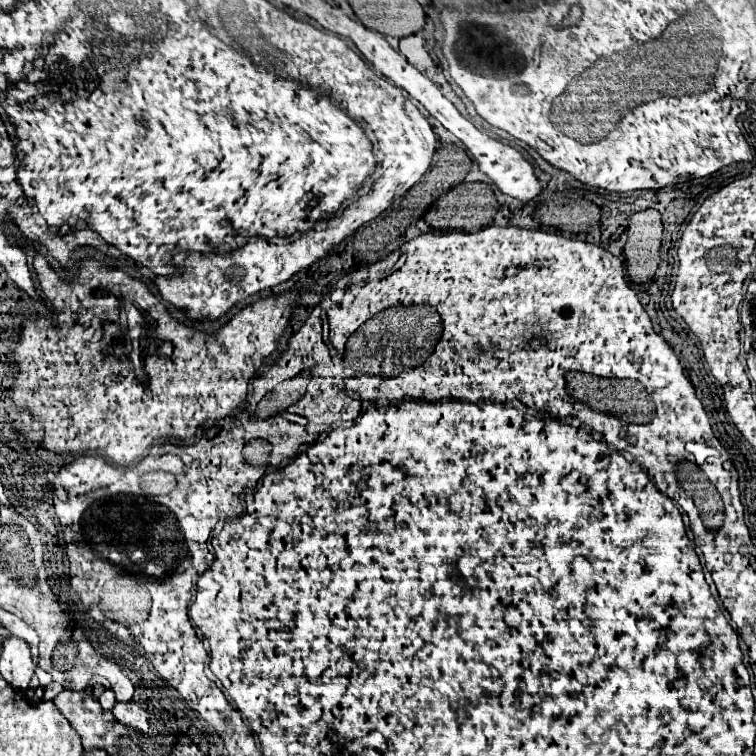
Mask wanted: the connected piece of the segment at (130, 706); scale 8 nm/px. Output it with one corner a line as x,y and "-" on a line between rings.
116,702
112,714
114,714
114,718
116,718
120,724
124,724
126,728
132,728
132,730
136,730
136,732
142,734
142,736
150,736
148,714
146,714
146,710
142,710
138,704
134,704
134,702
126,702
126,704

